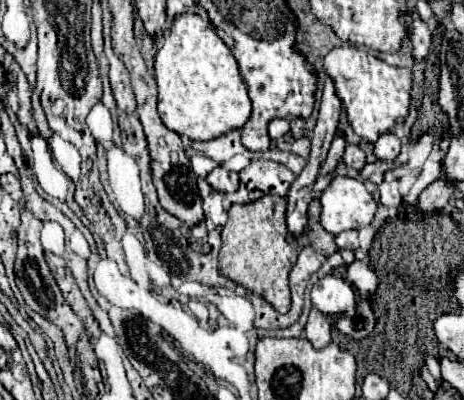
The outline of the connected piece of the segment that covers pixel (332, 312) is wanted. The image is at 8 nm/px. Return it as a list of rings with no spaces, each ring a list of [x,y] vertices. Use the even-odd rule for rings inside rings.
[[[324,276],[312,286],[312,304],[326,316],[356,316],[354,286],[336,276]]]

